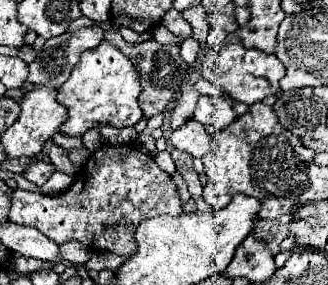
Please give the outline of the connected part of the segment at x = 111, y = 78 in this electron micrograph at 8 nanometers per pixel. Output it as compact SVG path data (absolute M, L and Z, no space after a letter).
M101 41L97 49L81 55L79 65L57 93L57 101L61 101L61 105L65 105L69 111L69 119L59 127L59 133L67 137L81 137L85 131L101 125L133 127L143 117L137 103L139 93L141 85L135 65L117 47Z

